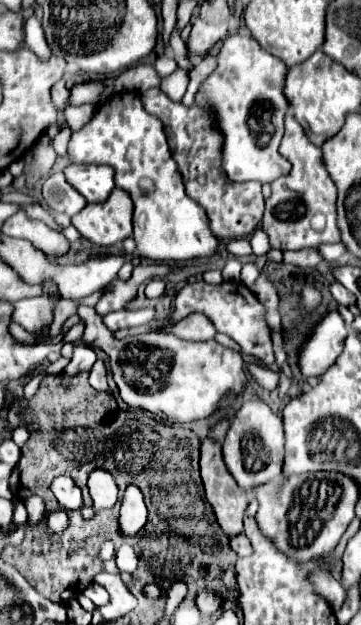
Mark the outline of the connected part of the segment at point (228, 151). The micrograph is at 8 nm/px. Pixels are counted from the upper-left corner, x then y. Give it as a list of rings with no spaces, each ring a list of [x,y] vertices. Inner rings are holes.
[[[233,34],[225,40],[217,56],[217,70],[203,82],[197,102],[211,104],[217,110],[219,126],[225,134],[223,146],[223,170],[235,182],[257,180],[261,184],[273,182],[275,178],[287,174],[291,164],[279,154],[279,142],[283,138],[283,122],[287,112],[287,98],[283,96],[283,84],[287,76],[287,66],[283,60],[265,52],[255,38],[249,34]],[[261,90],[269,90],[261,98]],[[253,108],[269,108],[269,124],[277,124],[277,130],[271,134],[265,146],[259,144],[253,130],[249,128],[249,118]]]

